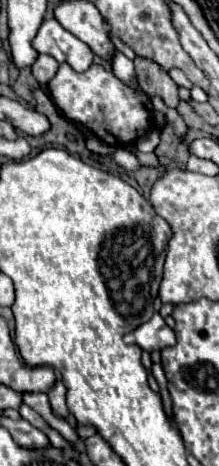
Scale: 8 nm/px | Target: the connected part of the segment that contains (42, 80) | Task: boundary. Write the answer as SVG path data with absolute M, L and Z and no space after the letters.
M40 53L38 59L32 63L32 75L40 85L46 85L52 79L52 75L58 71L58 65L60 63L54 57Z

